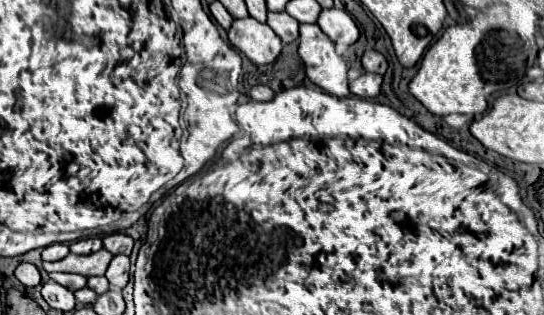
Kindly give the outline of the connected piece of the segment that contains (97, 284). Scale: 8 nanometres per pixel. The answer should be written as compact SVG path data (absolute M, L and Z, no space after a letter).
M89 277L87 287L93 289L97 295L103 295L109 289L109 281L105 277Z

